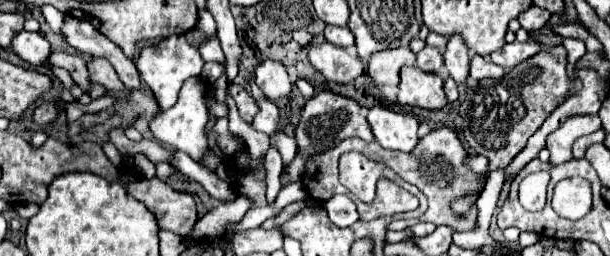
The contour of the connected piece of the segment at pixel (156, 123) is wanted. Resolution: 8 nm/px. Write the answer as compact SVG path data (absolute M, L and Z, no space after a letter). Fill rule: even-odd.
M193 76L193 78L187 78L183 82L177 104L173 108L169 108L167 112L157 114L151 120L151 132L153 132L153 136L157 140L169 144L175 150L179 148L181 152L187 152L191 158L195 158L195 162L201 162L201 156L207 150L207 138L203 134L207 118L209 116L207 116L207 106L203 102L203 86L201 86L199 76Z

